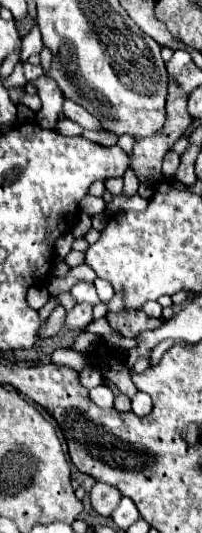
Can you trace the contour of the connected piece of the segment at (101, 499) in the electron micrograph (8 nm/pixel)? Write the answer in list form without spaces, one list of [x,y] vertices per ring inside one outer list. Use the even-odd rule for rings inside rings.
[[[95,483],[93,489],[91,489],[91,505],[103,517],[111,517],[111,513],[117,507],[119,499],[121,499],[121,493],[111,485]]]

